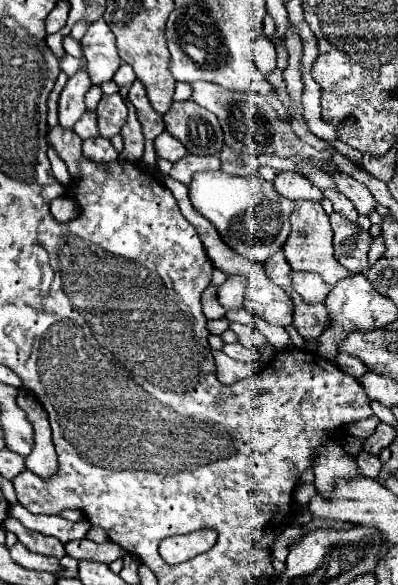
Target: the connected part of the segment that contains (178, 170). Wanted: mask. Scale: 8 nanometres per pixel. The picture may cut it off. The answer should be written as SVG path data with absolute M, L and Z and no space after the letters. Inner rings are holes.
M186 155L180 161L174 163L170 177L188 185L192 175L196 171L218 171L220 169L220 159L218 157L198 157L198 155Z

